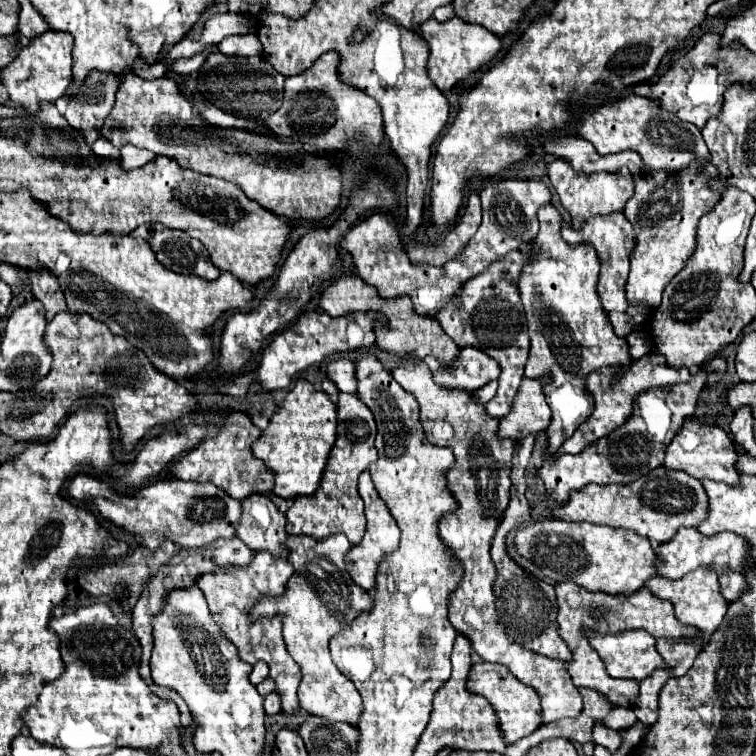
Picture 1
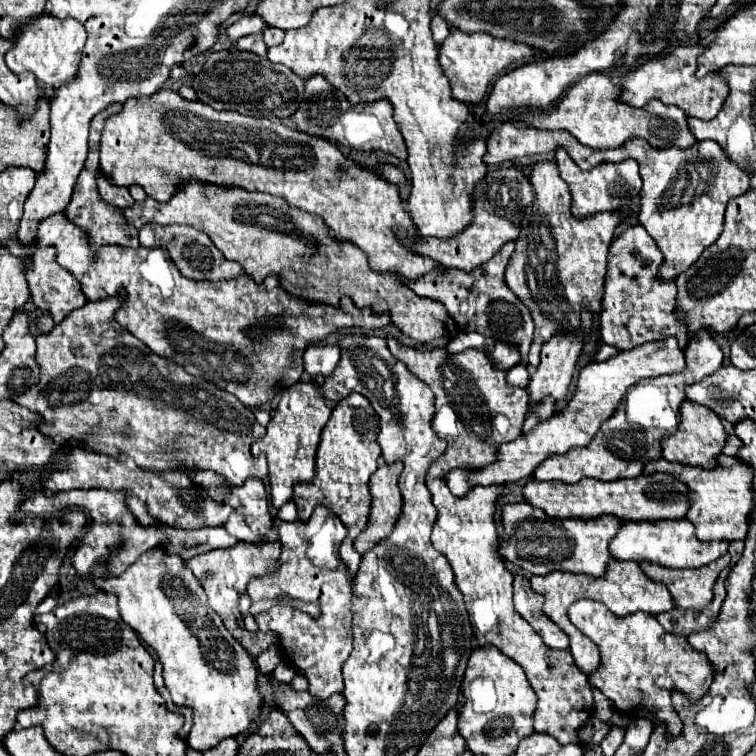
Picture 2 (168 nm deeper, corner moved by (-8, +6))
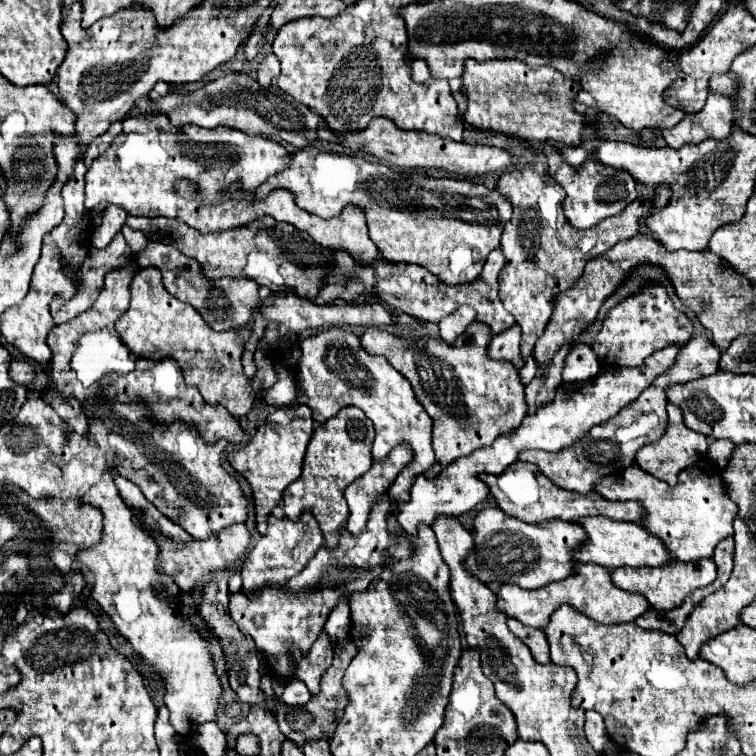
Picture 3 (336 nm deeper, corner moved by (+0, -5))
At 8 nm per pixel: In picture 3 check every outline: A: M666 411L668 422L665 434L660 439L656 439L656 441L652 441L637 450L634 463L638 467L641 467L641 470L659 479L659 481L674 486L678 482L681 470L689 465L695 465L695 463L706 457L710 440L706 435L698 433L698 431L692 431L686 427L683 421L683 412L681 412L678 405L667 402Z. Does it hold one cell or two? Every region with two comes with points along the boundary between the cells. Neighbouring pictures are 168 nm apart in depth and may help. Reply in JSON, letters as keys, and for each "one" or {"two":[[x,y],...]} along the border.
{"A":"one"}

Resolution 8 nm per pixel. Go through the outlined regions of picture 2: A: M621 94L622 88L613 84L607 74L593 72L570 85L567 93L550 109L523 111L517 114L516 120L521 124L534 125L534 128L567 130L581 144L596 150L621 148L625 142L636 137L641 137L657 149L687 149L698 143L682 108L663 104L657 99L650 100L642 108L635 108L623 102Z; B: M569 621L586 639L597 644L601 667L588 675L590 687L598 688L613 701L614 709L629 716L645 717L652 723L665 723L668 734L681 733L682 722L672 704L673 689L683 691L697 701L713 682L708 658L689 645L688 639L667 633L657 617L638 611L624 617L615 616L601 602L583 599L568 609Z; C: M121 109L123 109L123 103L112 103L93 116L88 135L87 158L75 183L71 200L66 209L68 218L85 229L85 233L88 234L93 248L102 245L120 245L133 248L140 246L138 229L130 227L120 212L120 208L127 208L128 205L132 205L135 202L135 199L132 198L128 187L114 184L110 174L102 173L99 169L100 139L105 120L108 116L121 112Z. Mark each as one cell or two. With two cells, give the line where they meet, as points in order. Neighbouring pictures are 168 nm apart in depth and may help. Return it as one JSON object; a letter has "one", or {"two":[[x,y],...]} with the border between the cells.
{"A":"one","B":"one","C":{"two":[[100,171],[97,176],[96,187],[106,201],[119,209]]}}

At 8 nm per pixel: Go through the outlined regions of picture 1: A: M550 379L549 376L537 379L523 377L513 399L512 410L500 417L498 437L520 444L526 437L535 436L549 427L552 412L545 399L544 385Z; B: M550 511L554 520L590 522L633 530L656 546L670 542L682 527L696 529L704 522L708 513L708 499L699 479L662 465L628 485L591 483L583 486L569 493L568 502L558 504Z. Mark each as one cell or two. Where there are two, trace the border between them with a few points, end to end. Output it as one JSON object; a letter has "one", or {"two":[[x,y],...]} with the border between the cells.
{"A":"one","B":"one"}

